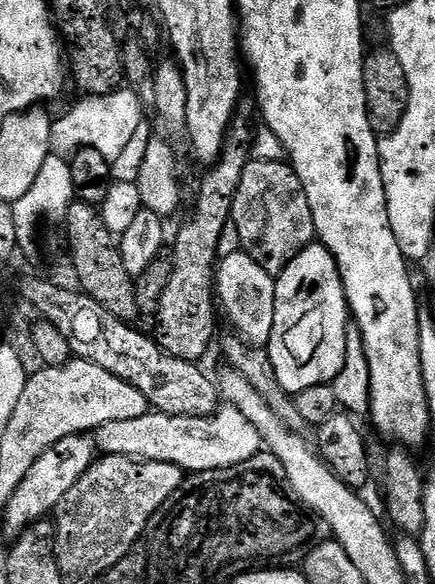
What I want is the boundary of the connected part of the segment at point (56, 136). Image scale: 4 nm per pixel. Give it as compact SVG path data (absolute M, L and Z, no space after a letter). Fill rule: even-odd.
M121 89L108 95L84 95L81 100L61 119L53 122L52 154L71 157L84 147L89 147L102 153L102 157L109 161L120 157L142 120L139 97L132 91Z

